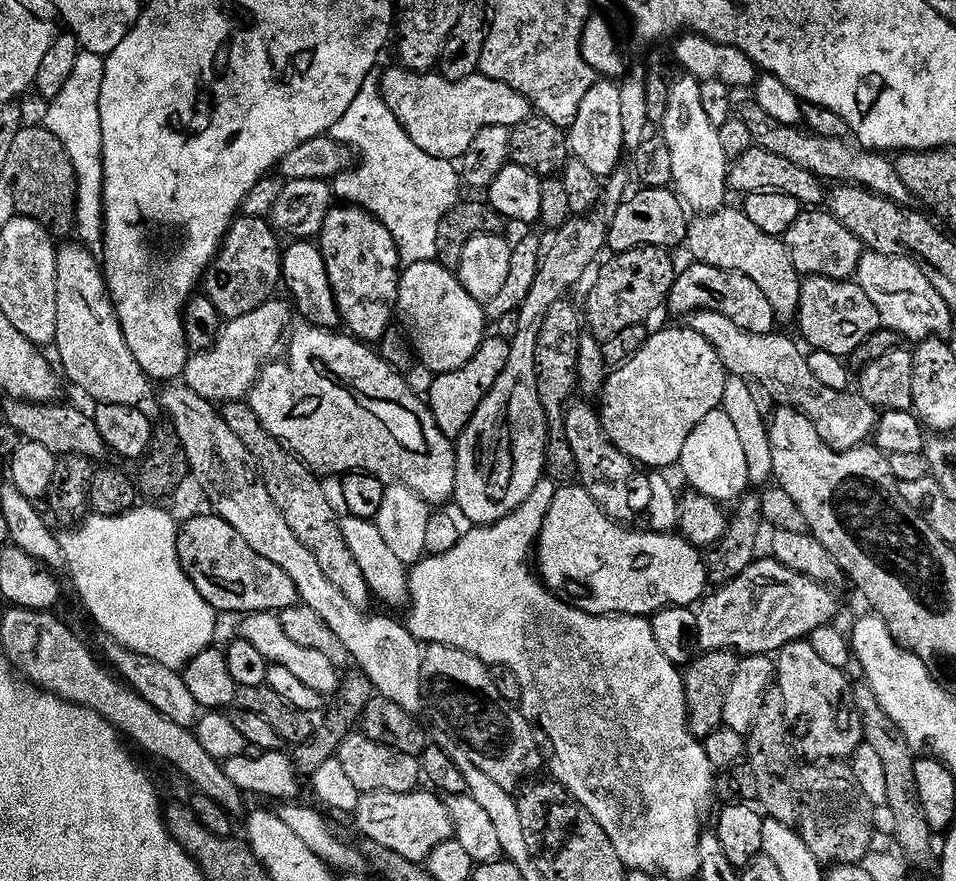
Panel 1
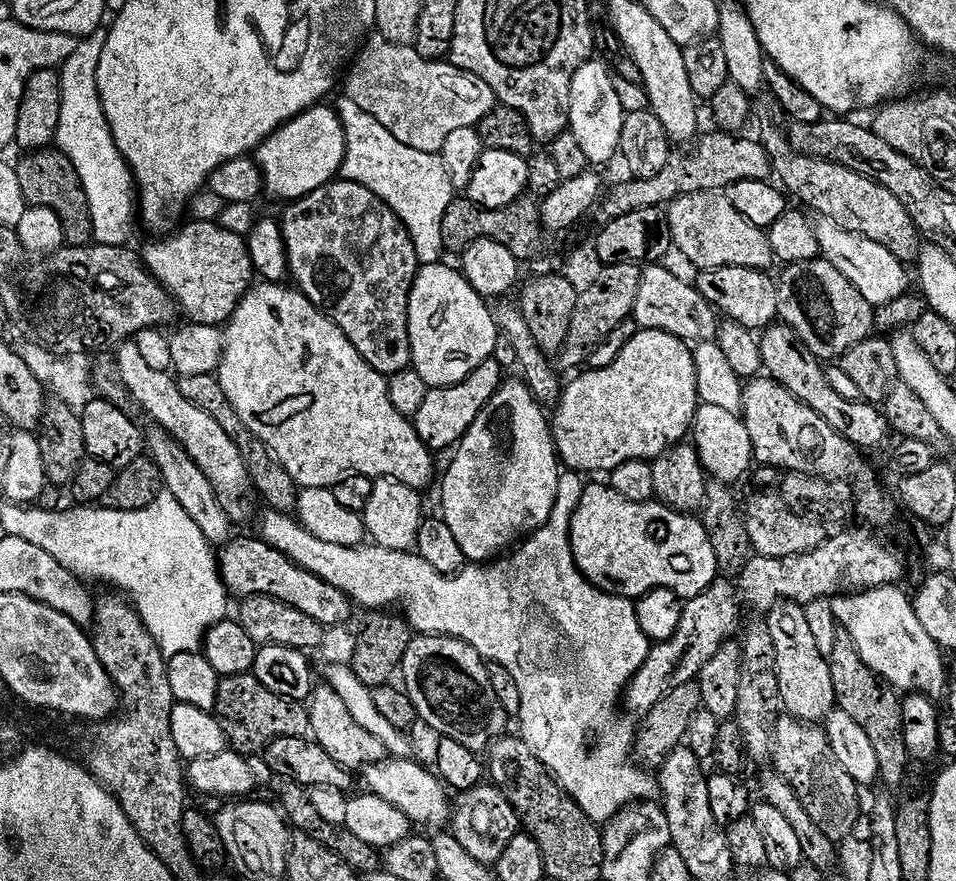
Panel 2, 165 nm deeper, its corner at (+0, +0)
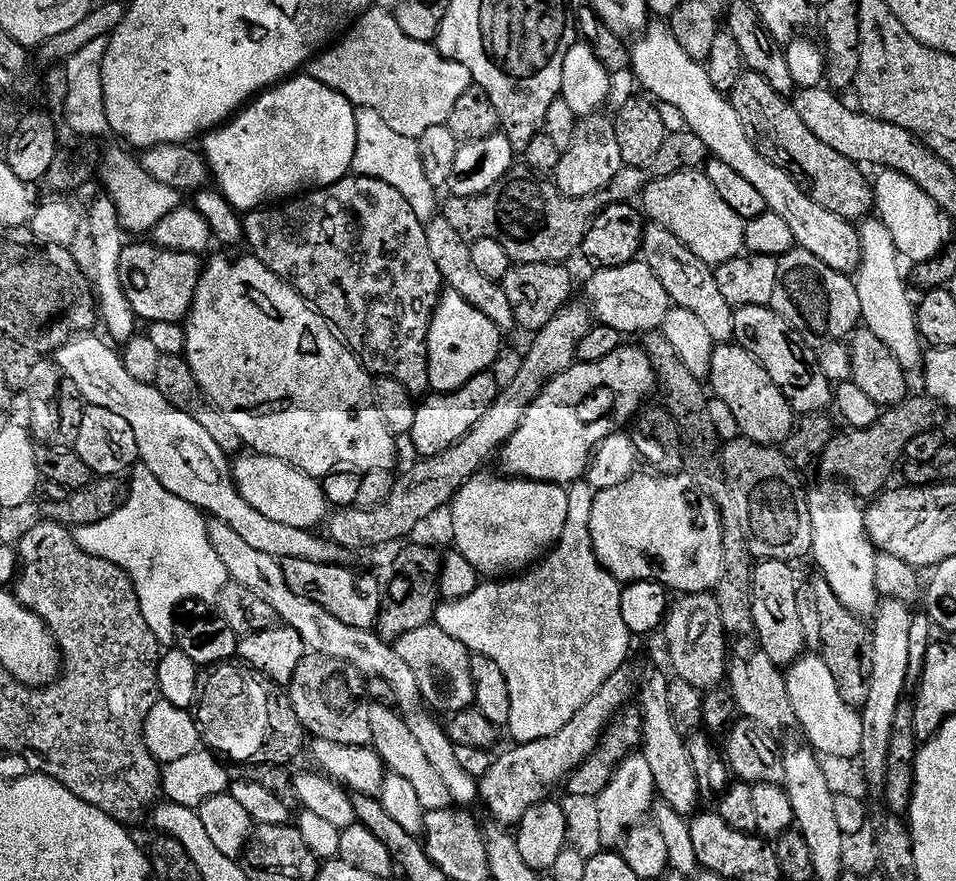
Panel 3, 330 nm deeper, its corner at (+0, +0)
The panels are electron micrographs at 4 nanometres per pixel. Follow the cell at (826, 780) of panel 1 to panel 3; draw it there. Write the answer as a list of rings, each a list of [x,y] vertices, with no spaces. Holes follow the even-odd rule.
[[[740,638],[731,645],[726,673],[726,684],[736,701],[739,715],[746,720],[758,722],[767,732],[780,734],[783,728],[797,727],[794,706],[790,706],[788,682],[781,665],[770,662],[766,650],[760,648],[755,638]]]

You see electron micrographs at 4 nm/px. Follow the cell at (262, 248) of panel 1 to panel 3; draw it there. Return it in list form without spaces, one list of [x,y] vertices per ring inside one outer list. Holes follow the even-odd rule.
[[[153,242],[147,244],[129,243],[122,250],[121,282],[126,298],[136,315],[137,321],[157,324],[170,322],[180,324],[187,321],[188,311],[200,285],[202,260],[194,253],[175,252],[160,248]]]

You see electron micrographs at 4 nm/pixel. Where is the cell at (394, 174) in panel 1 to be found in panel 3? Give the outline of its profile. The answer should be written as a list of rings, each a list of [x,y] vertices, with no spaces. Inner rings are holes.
[[[356,108],[356,125],[358,142],[354,150],[352,172],[357,176],[386,182],[386,186],[394,186],[394,190],[398,190],[398,194],[402,194],[402,198],[410,202],[410,210],[414,210],[420,220],[427,222],[436,219],[438,190],[430,186],[430,178],[426,178],[426,170],[422,170],[419,143],[390,130],[390,126],[386,126],[382,117],[369,108]]]

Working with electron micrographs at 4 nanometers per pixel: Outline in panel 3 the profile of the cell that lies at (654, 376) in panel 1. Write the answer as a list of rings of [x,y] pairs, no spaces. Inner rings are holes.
[[[621,346],[614,354],[606,354],[602,362],[573,364],[547,384],[526,410],[518,430],[498,453],[499,471],[508,478],[575,484],[587,473],[596,447],[631,425],[657,388],[656,371],[640,346]]]

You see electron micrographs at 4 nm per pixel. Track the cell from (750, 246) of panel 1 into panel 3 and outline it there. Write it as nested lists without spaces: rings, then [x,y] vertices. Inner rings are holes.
[[[684,168],[678,174],[651,180],[642,193],[642,211],[651,223],[666,226],[702,262],[719,266],[738,258],[744,251],[746,221],[718,194],[707,171]]]

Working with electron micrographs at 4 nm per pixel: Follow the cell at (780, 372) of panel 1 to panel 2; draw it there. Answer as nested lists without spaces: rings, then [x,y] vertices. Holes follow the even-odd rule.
[[[648,266],[643,269],[638,286],[638,302],[634,319],[641,329],[662,330],[674,334],[685,342],[712,342],[722,323],[712,303],[691,283],[675,276],[664,266]]]

